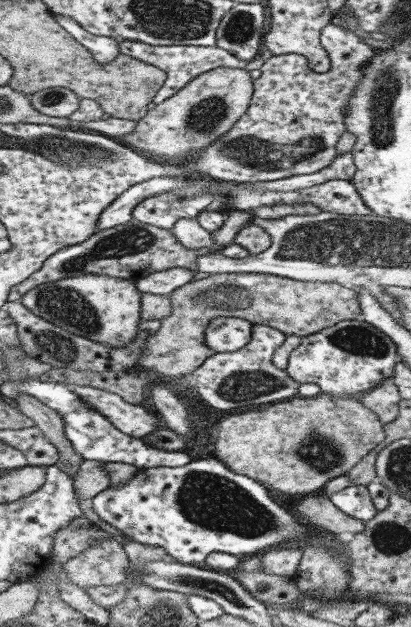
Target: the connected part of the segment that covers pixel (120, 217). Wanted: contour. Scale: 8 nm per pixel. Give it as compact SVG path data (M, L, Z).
M157 177L151 180L133 185L133 187L119 195L107 209L105 209L99 218L96 229L103 230L117 225L123 225L131 219L133 209L155 195L163 192L175 192L179 189L189 189L191 186L190 178Z

